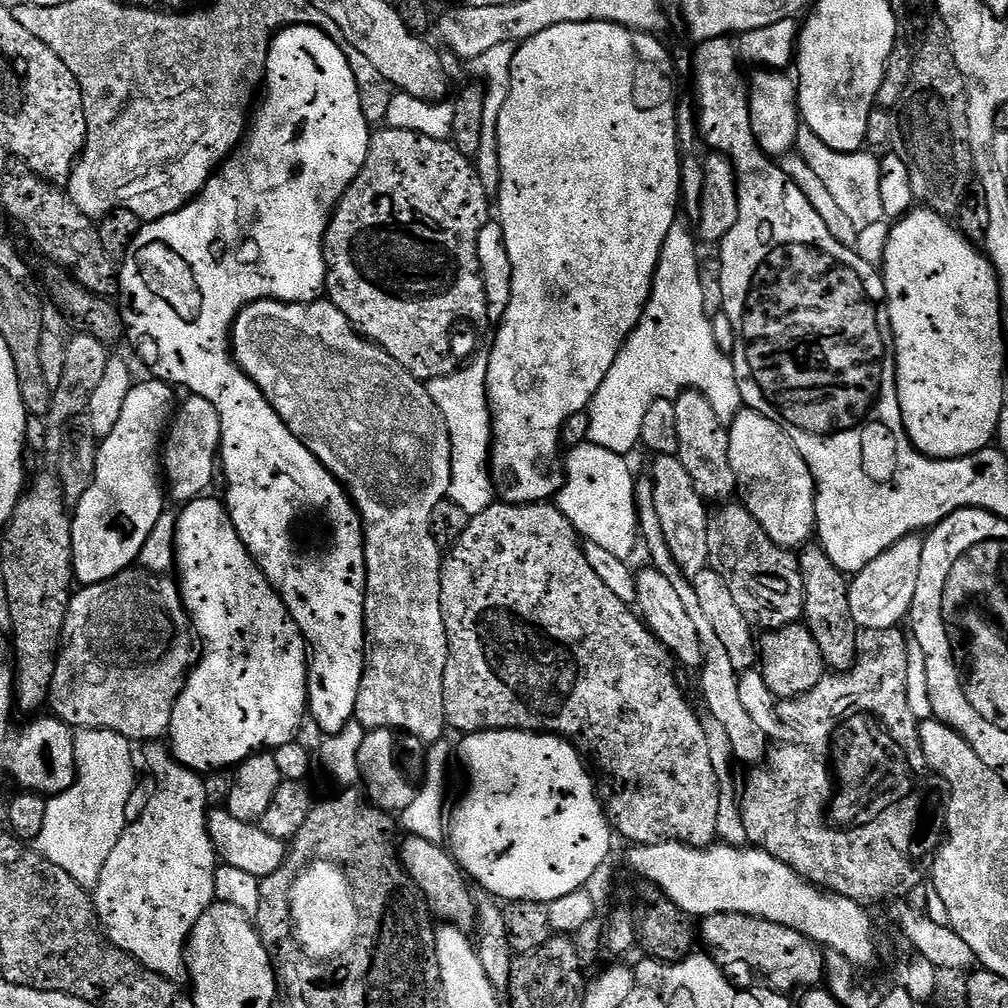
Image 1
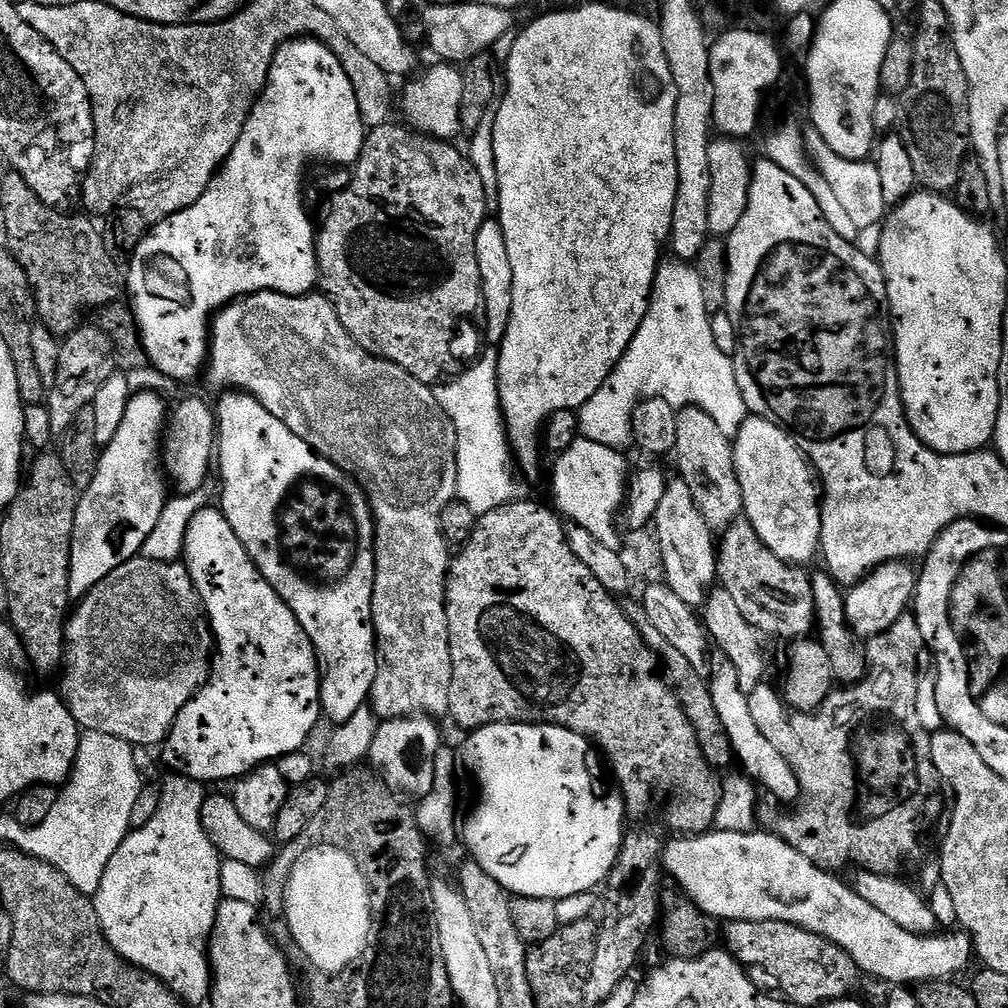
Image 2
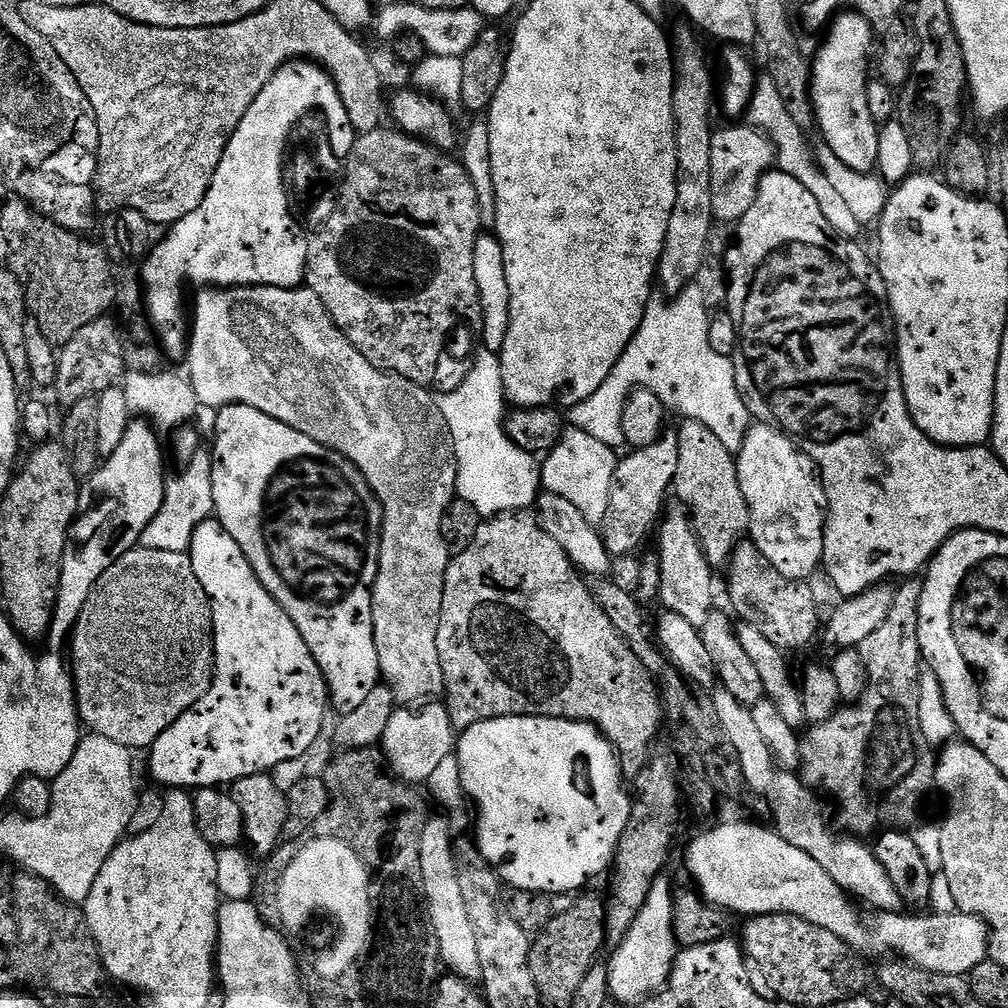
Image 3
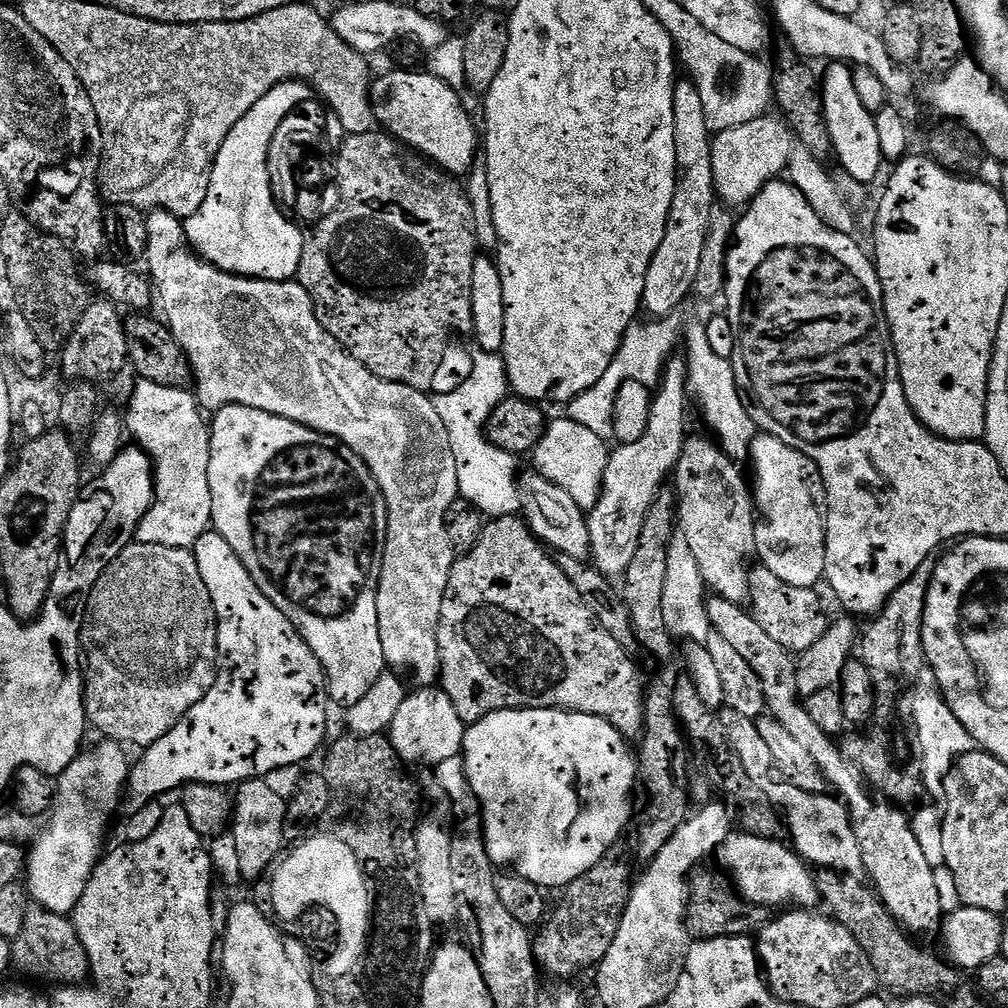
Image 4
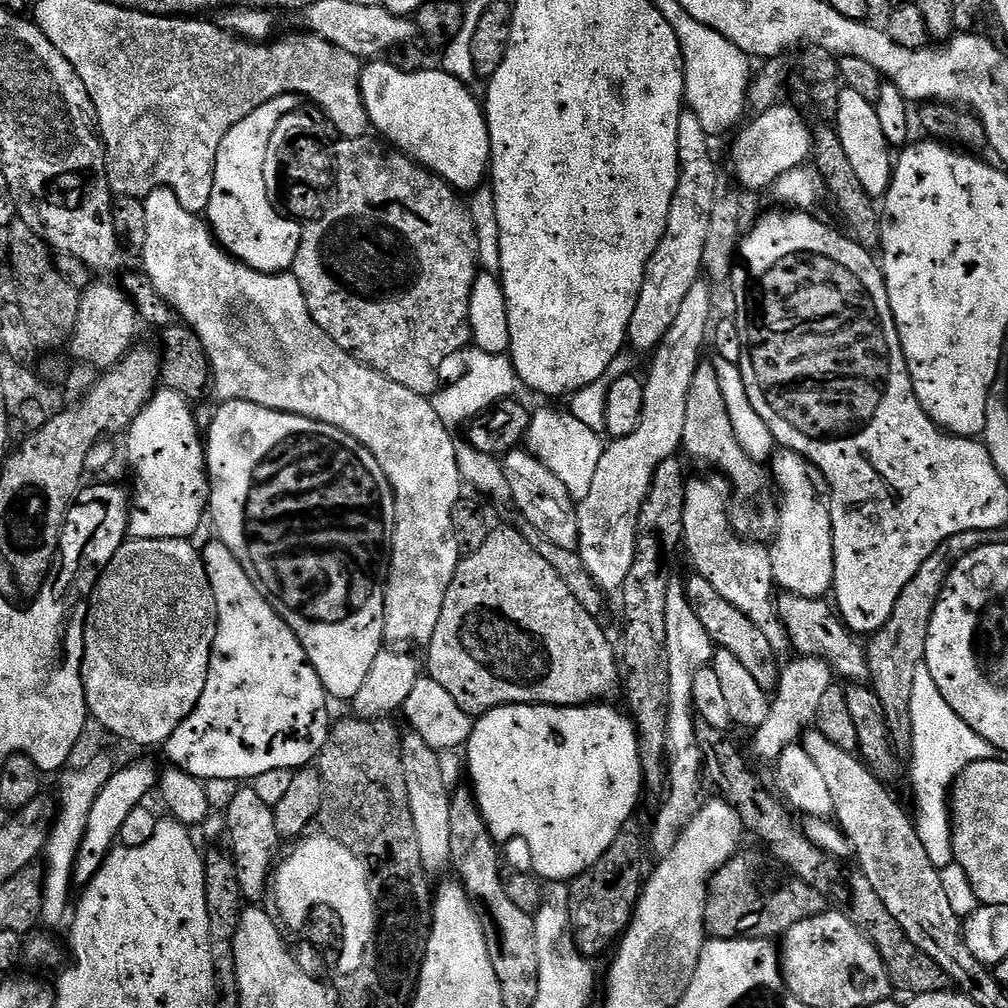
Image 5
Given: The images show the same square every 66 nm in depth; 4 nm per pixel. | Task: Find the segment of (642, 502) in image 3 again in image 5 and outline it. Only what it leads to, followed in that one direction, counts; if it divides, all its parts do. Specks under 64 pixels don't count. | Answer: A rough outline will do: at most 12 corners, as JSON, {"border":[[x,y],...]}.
{"border":[[696,281],[644,376],[629,435],[605,445],[577,503],[578,551],[619,591],[654,470],[683,447],[712,322]]}

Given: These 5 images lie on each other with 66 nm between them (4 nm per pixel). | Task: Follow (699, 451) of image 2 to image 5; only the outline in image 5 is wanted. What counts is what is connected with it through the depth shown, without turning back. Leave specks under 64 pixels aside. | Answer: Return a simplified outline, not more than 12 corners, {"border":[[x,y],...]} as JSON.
{"border":[[684,485],[683,551],[778,654],[772,553],[732,529],[730,488]]}

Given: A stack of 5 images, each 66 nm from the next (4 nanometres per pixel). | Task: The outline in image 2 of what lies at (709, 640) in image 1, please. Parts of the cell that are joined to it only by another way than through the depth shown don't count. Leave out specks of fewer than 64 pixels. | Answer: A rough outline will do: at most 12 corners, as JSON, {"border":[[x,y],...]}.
{"border":[[717,655],[714,710],[739,767],[761,789],[795,801],[788,756],[758,730],[738,670]]}

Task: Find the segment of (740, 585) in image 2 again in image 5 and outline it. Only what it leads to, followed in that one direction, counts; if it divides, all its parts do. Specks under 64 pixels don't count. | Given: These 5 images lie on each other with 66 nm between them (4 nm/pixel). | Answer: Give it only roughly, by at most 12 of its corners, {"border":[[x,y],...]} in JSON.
{"border":[[781,591],[776,614],[793,653],[841,681],[869,679],[865,645],[827,599]]}

